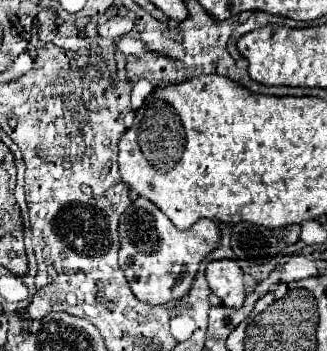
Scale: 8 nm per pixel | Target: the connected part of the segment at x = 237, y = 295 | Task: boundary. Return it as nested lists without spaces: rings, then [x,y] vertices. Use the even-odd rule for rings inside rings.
[[[217,259],[207,263],[205,271],[209,287],[221,297],[223,305],[241,307],[245,301],[243,271],[235,259]]]

